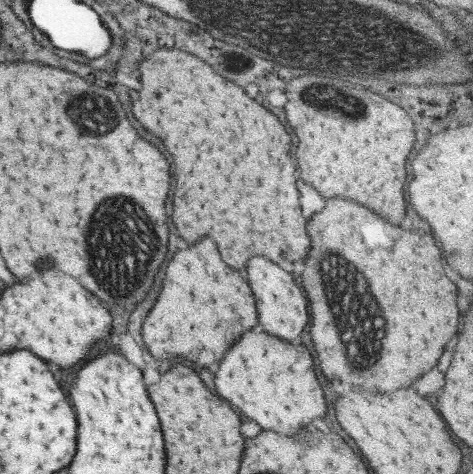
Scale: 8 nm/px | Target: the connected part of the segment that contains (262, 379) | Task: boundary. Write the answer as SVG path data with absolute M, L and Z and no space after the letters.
M244 333L244 337L232 345L232 351L224 355L214 383L218 393L240 407L248 419L256 421L262 429L282 435L296 435L326 413L326 399L318 385L310 351L266 333Z

